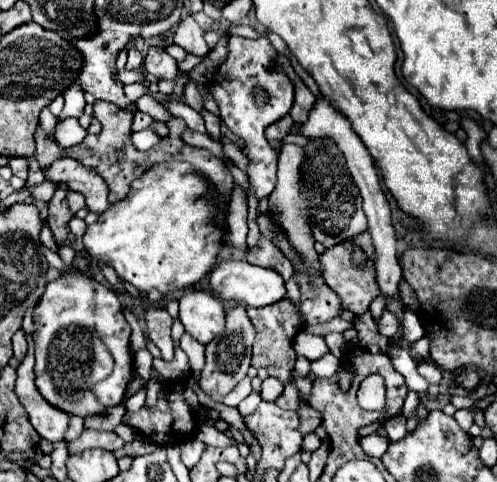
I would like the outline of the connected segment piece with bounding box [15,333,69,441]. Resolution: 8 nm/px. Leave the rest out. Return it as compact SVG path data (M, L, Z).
M25 333L25 339L29 343L29 351L27 357L23 359L23 363L17 369L17 385L15 385L15 393L21 401L21 405L25 407L31 425L35 427L35 431L49 441L63 441L65 433L69 429L69 415L55 409L53 405L49 405L37 391L35 387L35 373L33 373L33 365L35 365L35 343L33 343L33 335Z

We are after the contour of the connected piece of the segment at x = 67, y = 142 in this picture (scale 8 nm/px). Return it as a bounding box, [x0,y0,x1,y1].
[55,117,87,147]

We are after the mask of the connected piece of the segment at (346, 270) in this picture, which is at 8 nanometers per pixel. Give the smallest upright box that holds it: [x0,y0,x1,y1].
[321,233,379,317]

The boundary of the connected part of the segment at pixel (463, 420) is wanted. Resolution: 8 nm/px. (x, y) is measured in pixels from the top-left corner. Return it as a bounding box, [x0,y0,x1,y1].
[453,407,477,431]

